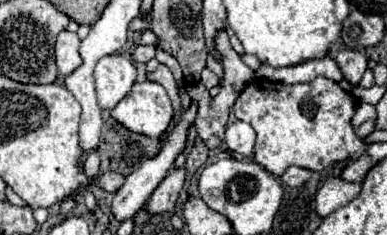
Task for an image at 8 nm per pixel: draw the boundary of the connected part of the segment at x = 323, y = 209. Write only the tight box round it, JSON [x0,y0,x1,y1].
[316,177,360,217]

